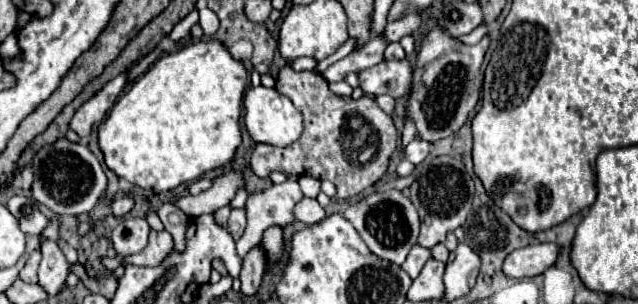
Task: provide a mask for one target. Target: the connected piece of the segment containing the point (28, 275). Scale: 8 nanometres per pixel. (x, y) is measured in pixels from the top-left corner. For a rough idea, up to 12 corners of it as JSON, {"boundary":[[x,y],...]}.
{"boundary":[[31,251],[19,277],[37,283],[41,251]]}

